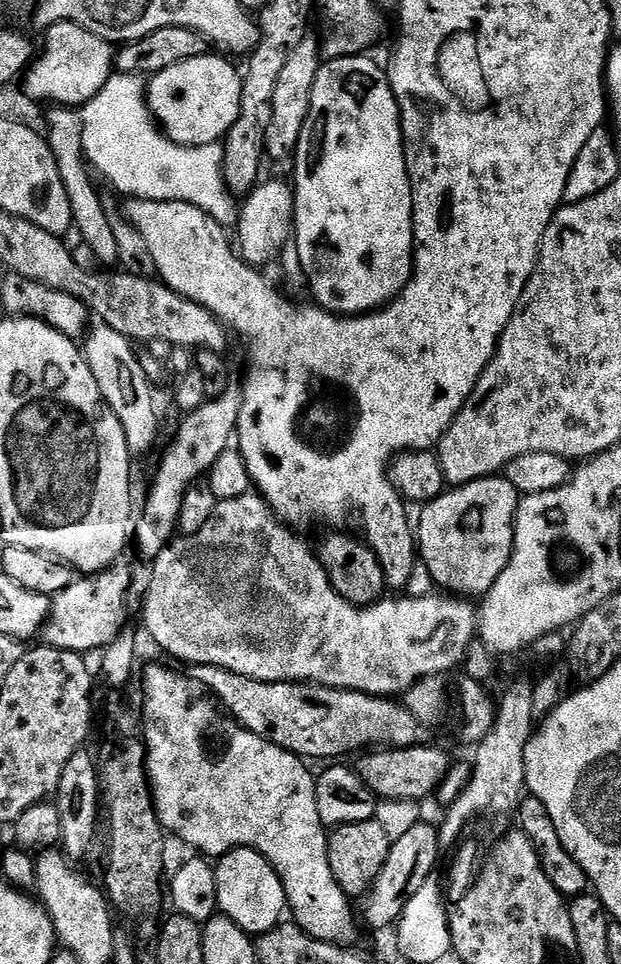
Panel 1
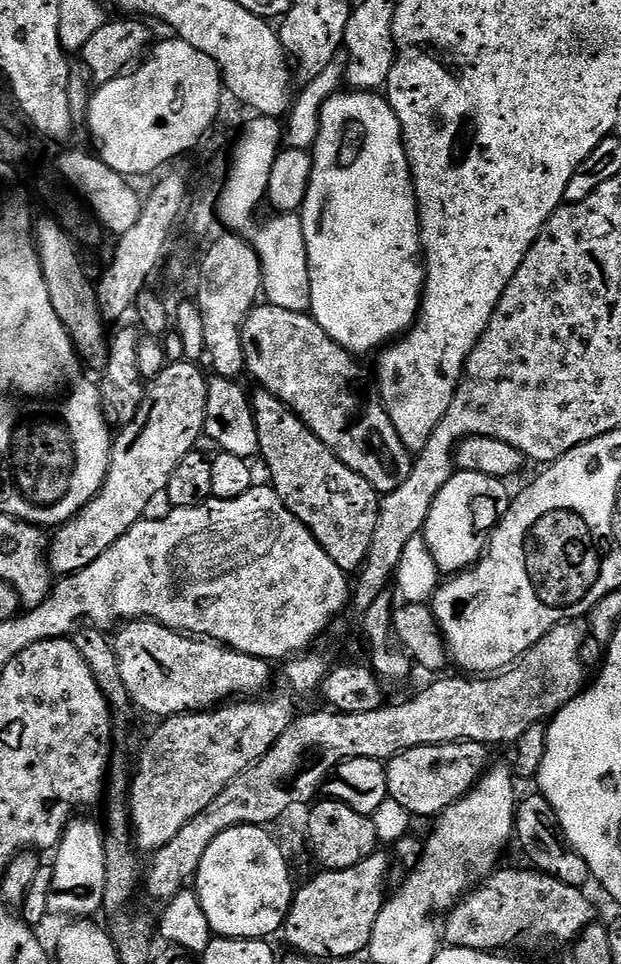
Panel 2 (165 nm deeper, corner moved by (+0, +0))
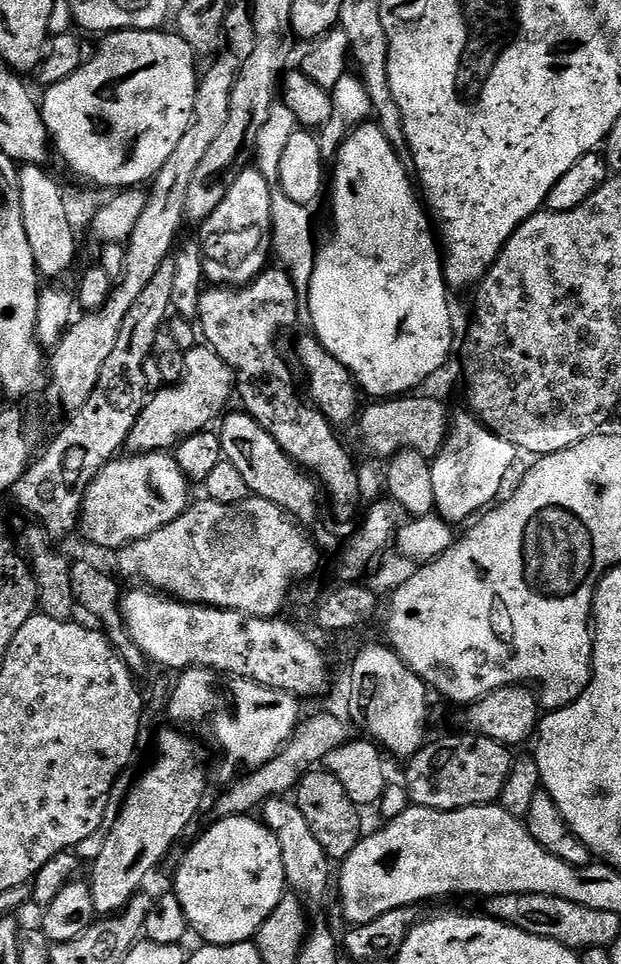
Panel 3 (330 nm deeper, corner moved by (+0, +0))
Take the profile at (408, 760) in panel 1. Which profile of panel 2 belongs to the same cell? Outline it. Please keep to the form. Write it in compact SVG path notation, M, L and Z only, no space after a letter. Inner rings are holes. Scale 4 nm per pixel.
M462 740L459 744L418 746L387 761L388 795L404 806L413 817L435 818L476 787L480 777L488 771L489 745Z

